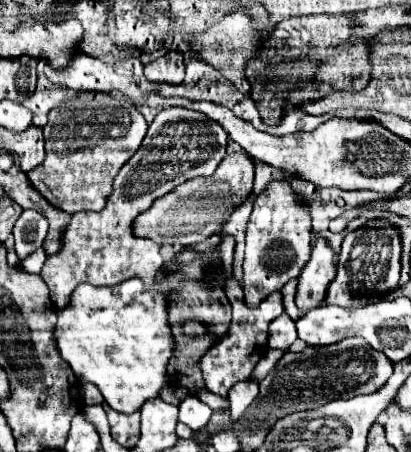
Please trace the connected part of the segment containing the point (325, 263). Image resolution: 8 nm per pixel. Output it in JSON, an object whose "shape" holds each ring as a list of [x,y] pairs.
{"shape":[[[317,237],[315,247],[311,249],[311,259],[307,267],[299,275],[295,303],[305,315],[307,311],[319,307],[325,301],[325,293],[329,283],[335,279],[337,267],[335,267],[335,255],[325,243],[323,237]]]}

